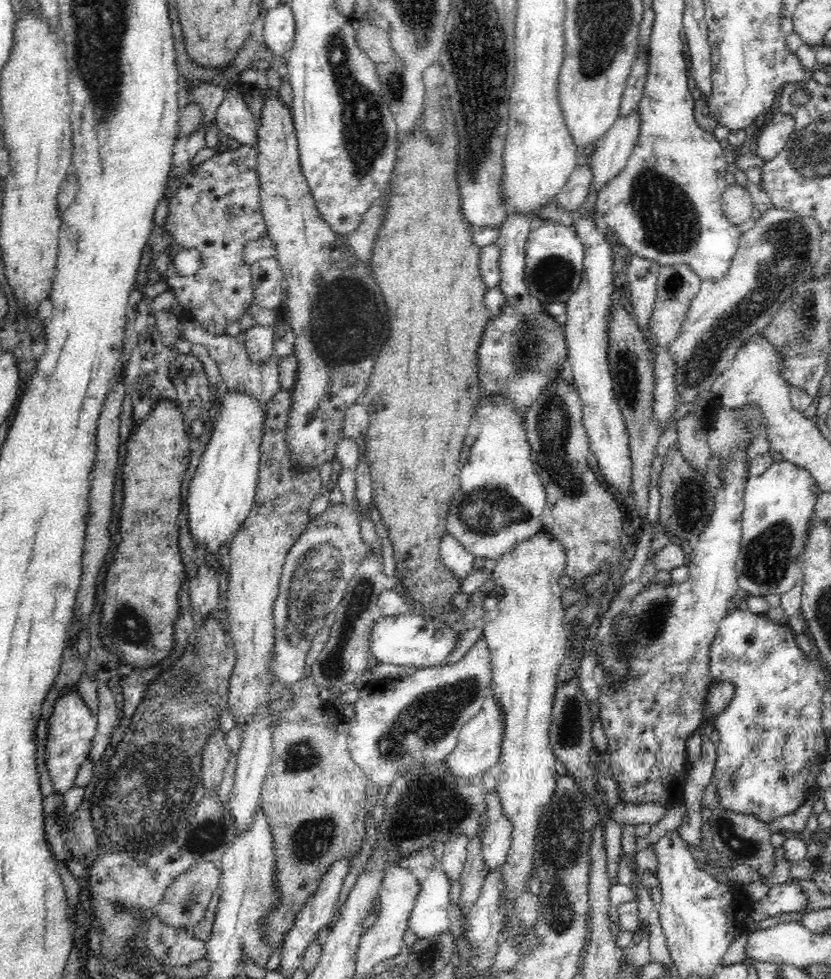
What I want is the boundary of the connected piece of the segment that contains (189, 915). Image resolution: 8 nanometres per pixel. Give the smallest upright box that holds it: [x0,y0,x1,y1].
[154,861,221,933]

